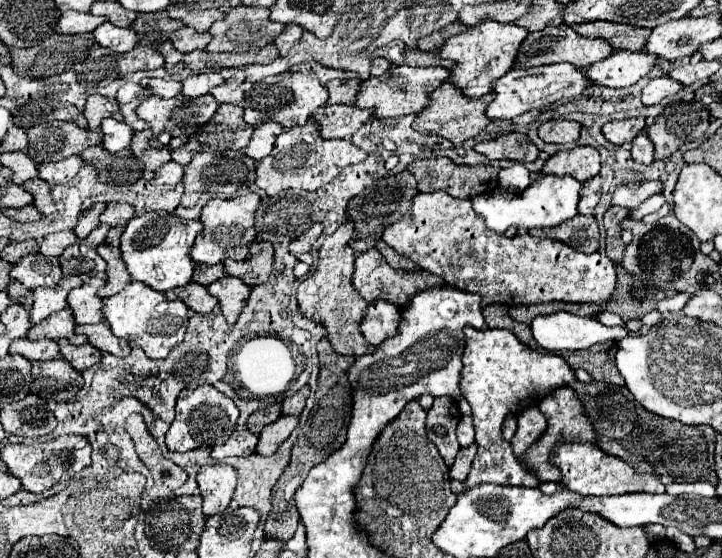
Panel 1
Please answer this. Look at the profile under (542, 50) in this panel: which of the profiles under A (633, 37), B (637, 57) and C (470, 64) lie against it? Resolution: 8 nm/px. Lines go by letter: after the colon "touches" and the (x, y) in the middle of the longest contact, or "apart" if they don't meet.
A: touches (593, 37)
B: touches (600, 60)
C: touches (519, 49)

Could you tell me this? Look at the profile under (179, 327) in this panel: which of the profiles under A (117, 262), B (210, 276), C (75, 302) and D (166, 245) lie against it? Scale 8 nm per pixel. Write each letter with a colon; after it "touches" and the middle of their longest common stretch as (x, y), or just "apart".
A: touches (119, 291)
B: apart
C: touches (103, 309)
D: touches (149, 285)

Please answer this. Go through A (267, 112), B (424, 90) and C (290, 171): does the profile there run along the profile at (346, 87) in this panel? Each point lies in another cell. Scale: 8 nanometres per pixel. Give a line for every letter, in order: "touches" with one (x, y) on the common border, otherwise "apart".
A: touches (327, 92)
B: touches (357, 92)
C: apart

